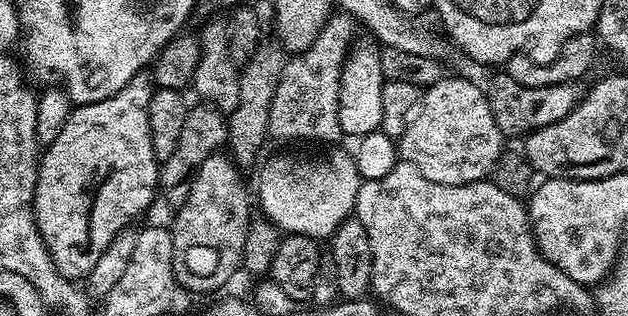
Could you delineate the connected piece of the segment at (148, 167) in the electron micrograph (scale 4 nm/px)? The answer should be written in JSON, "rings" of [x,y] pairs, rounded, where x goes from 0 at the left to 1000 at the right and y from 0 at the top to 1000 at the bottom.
{"rings":[[[229,222],[215,244],[209,244],[209,256],[202,256],[202,269],[196,269],[196,282],[189,282],[189,294],[183,294],[164,320],[118,335],[107,370],[107,396],[100,396],[94,434],[88,434],[88,446],[81,446],[81,459],[70,468],[68,487],[64,494],[59,522],[59,582],[53,614],[53,684],[56,687],[56,712],[68,750],[68,775],[75,788],[75,801],[81,801],[81,826],[88,826],[88,851],[94,851],[94,864],[100,864],[100,877],[118,889],[129,889],[134,870],[145,867],[159,839],[161,816],[167,807],[167,791],[185,763],[186,741],[210,693],[221,690],[242,649],[244,627],[252,627],[253,509],[247,497],[247,472],[240,459],[240,396],[237,392],[237,335],[240,332],[240,307],[245,285],[247,275],[240,259],[239,228]]]}

